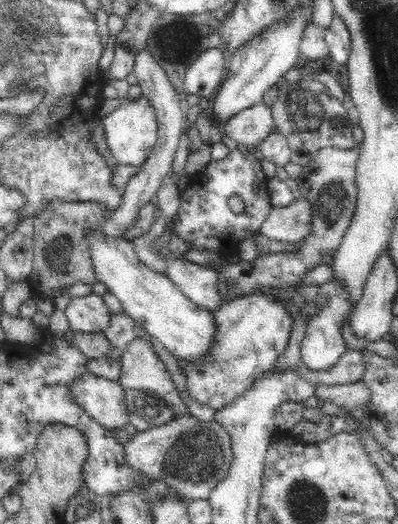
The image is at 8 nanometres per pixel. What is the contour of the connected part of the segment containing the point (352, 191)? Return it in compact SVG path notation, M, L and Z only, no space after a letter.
M356 144L354 148L351 149L337 149L332 147L326 147L323 148L319 153L317 153L313 158L307 163L307 166L303 167L302 177L298 180L298 188L299 188L299 196L302 198L306 198L309 201L309 204L311 205L311 232L303 239L298 242L299 248L296 252L289 252L289 251L280 251L275 253L265 253L264 255L261 255L260 257L257 257L253 262L245 262L245 261L239 261L239 262L233 262L232 265L229 265L225 268L224 271L217 273L217 279L219 279L219 293L221 293L221 297L223 297L223 302L227 302L230 300L233 300L234 298L245 296L251 293L257 293L259 296L261 296L261 293L258 292L259 286L269 286L269 288L287 288L289 286L295 285L301 278L303 278L303 274L305 272L309 272L311 268L315 268L317 264L321 264L325 261L325 258L327 256L332 256L339 246L343 235L345 234L345 231L348 229L348 226L350 225L350 220L352 218L352 214L354 213L354 210L356 209L356 202L358 199L358 188L356 185L356 162L359 156L361 150L361 144Z

